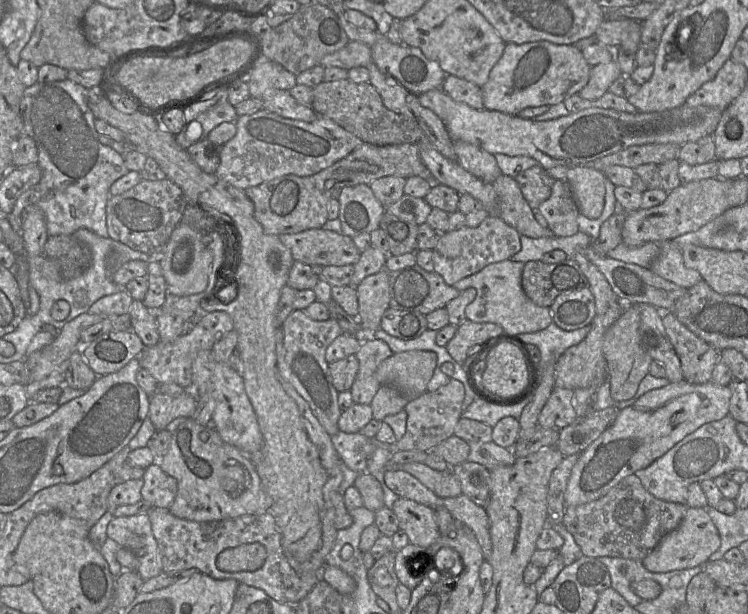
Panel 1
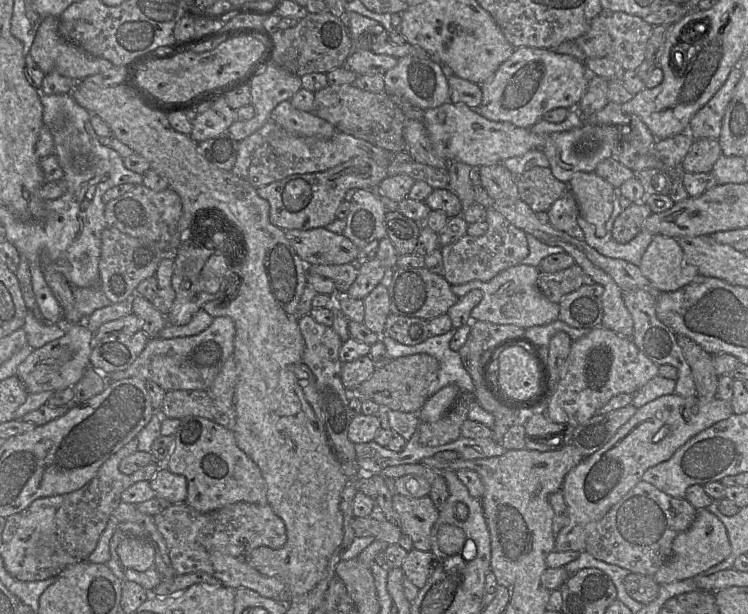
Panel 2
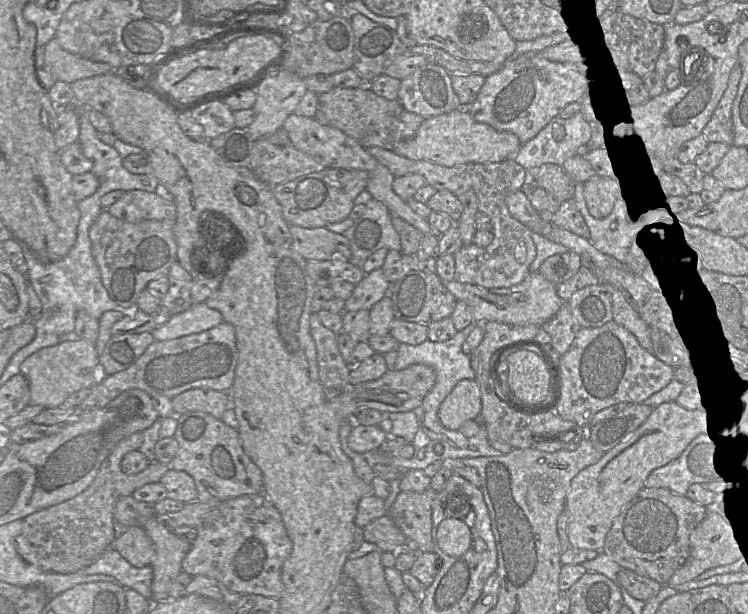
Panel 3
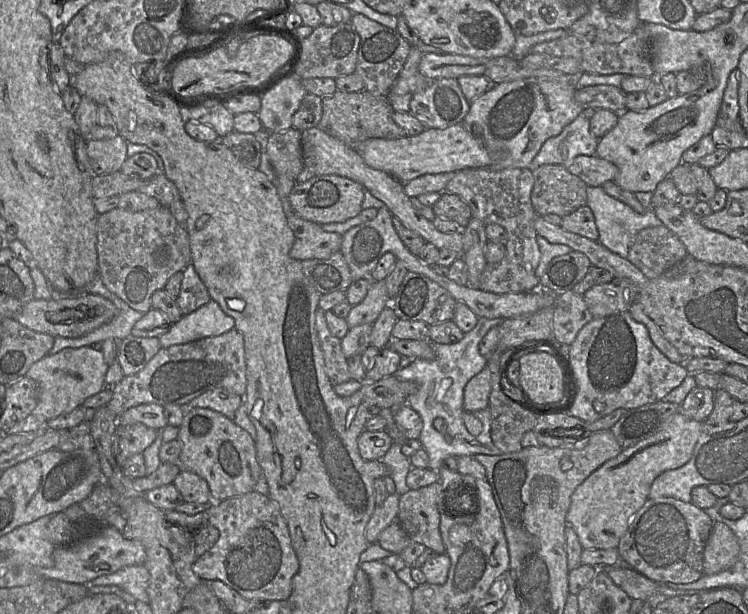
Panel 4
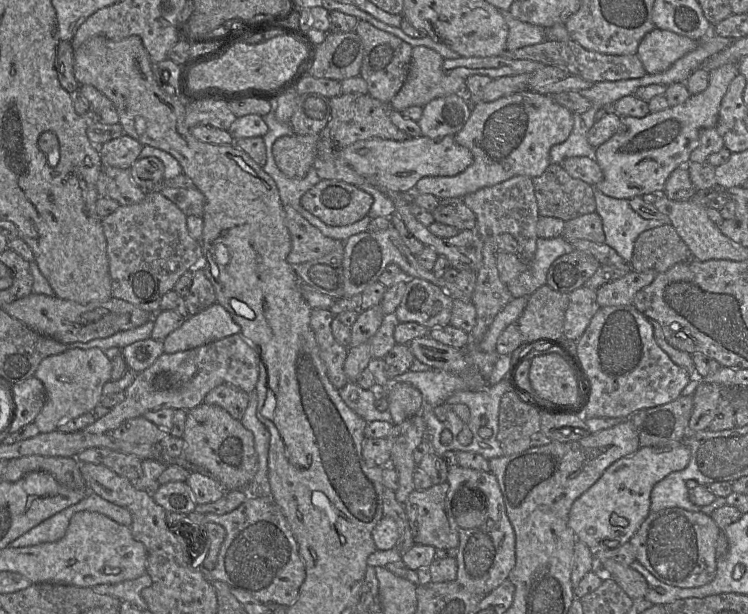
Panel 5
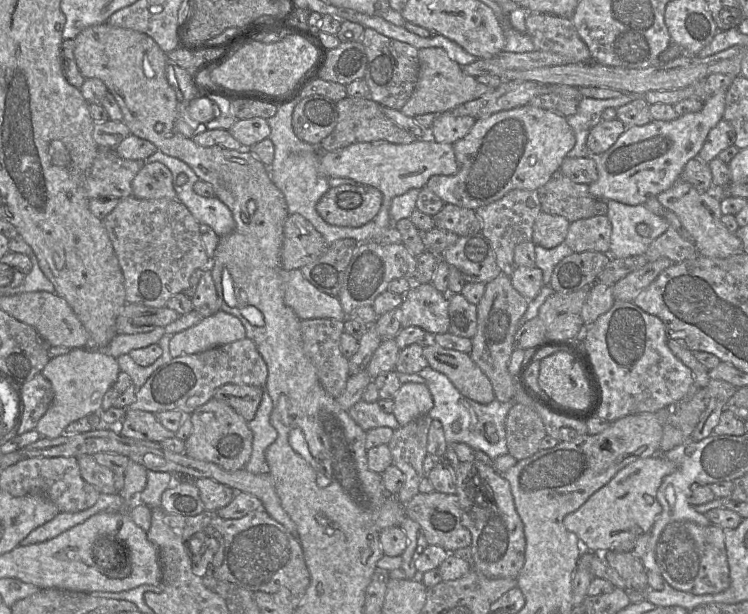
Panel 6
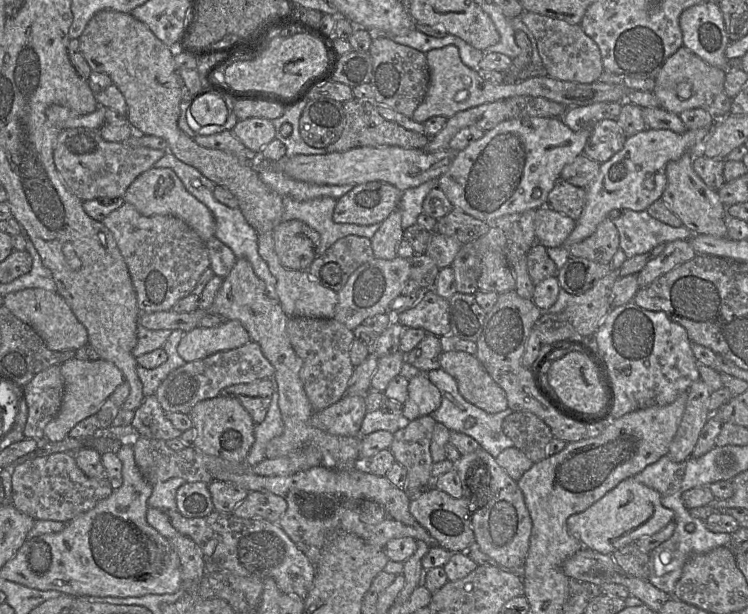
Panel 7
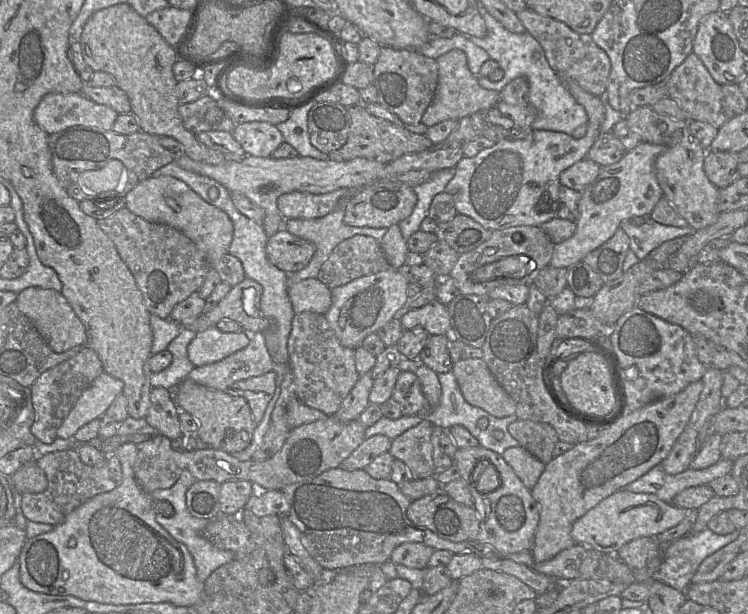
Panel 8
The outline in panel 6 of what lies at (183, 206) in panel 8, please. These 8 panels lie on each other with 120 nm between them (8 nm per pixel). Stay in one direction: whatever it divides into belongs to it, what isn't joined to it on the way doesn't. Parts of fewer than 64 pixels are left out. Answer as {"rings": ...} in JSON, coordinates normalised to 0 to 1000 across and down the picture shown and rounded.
{"rings":[[[214,264],[195,265],[176,295],[178,319],[186,324],[235,324],[230,282]]]}

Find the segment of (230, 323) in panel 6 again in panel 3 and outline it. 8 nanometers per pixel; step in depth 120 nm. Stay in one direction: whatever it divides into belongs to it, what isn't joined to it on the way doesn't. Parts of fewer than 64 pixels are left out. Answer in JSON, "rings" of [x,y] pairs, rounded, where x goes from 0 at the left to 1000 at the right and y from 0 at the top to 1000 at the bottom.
{"rings":[[[271,492],[229,515],[219,529],[209,533],[202,544],[209,555],[230,554],[281,537],[297,524],[299,524],[297,511]]]}

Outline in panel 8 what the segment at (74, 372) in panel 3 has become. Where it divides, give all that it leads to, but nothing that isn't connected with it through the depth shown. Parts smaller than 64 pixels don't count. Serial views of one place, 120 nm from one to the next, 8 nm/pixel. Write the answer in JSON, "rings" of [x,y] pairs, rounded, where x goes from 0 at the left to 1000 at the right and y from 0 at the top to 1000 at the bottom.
{"rings":[[[143,606],[135,607],[122,625],[110,638],[100,661],[83,687],[76,700],[76,712],[83,715],[98,715],[102,704],[116,689],[140,676],[143,666],[152,650],[164,638],[166,624]]]}

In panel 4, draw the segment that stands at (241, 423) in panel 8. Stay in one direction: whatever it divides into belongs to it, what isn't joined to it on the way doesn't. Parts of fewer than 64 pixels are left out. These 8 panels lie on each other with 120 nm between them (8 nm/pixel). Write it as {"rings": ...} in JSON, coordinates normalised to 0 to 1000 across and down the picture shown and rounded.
{"rings":[[[259,664],[247,673],[237,715],[242,723],[241,754],[249,767],[275,782],[282,814],[297,816],[341,800],[340,793],[350,774],[341,721],[336,708],[311,684],[278,664]]]}

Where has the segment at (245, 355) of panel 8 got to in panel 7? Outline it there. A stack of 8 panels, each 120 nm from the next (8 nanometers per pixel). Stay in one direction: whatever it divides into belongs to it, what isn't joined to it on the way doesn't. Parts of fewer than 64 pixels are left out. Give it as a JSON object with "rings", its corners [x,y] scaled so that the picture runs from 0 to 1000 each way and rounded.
{"rings":[[[334,554],[318,567],[289,573],[271,585],[249,590],[219,617],[206,643],[222,673],[253,674],[261,658],[293,645],[295,637],[305,629],[360,616],[366,611],[366,606],[365,594],[352,578],[348,562]]]}

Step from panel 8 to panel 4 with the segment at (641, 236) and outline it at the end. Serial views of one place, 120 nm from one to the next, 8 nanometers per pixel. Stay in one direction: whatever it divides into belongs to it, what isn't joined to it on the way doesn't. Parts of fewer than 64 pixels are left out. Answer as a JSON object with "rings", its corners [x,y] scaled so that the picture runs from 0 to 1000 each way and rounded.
{"rings":[[[803,303],[785,305],[785,336],[791,342],[795,355],[801,378],[798,393],[832,420],[838,422],[845,393],[853,378],[862,371],[886,366],[877,353],[874,342],[865,340],[862,347],[853,347],[836,331],[814,319]]]}

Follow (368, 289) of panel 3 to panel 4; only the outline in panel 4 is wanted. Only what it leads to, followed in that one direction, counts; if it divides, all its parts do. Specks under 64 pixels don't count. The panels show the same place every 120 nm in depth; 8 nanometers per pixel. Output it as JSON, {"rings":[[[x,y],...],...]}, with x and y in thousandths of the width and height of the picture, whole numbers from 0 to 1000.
{"rings":[[[513,456],[497,459],[485,490],[471,498],[461,520],[464,531],[471,534],[484,528],[499,528],[520,493],[521,485]]]}

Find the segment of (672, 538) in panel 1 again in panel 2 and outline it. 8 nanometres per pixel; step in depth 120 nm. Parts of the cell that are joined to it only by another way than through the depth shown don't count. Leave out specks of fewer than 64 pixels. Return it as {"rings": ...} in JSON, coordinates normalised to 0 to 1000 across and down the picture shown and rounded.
{"rings":[[[944,827],[934,829],[925,855],[902,875],[897,907],[881,925],[873,941],[881,953],[926,941],[968,914],[977,897],[972,863],[965,849]]]}

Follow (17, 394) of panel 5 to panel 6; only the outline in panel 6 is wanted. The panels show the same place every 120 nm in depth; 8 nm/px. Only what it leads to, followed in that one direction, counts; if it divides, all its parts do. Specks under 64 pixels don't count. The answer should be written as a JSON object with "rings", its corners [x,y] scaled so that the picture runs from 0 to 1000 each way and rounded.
{"rings":[[[55,607],[48,609],[27,630],[31,674],[24,708],[48,699],[52,684],[66,666],[72,647],[68,624]]]}

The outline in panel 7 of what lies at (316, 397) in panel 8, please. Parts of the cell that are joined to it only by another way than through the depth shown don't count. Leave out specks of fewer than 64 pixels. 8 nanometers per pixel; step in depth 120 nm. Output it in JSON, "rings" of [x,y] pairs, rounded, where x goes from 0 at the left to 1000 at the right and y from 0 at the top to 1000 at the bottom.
{"rings":[[[386,516],[382,539],[392,570],[401,585],[401,616],[420,671],[453,653],[461,642],[473,596],[468,564],[472,539],[447,518]]]}

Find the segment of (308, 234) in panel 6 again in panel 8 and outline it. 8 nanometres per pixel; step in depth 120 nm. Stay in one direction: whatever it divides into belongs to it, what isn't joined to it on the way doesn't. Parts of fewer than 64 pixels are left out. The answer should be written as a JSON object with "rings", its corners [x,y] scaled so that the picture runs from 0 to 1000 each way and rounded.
{"rings":[[[374,373],[356,397],[358,423],[385,448],[404,440],[421,412],[418,394]]]}

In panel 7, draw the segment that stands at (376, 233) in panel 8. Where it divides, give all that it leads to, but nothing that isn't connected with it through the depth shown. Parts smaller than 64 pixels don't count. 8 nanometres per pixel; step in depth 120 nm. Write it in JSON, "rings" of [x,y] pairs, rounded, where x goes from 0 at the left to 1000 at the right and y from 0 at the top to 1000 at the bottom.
{"rings":[[[377,319],[378,347],[376,362],[401,358],[424,376],[428,394],[424,415],[432,414],[452,389],[465,383],[497,388],[508,365],[477,366],[449,363],[445,360],[445,344],[449,324],[430,319],[416,326],[396,326],[386,319]]]}

